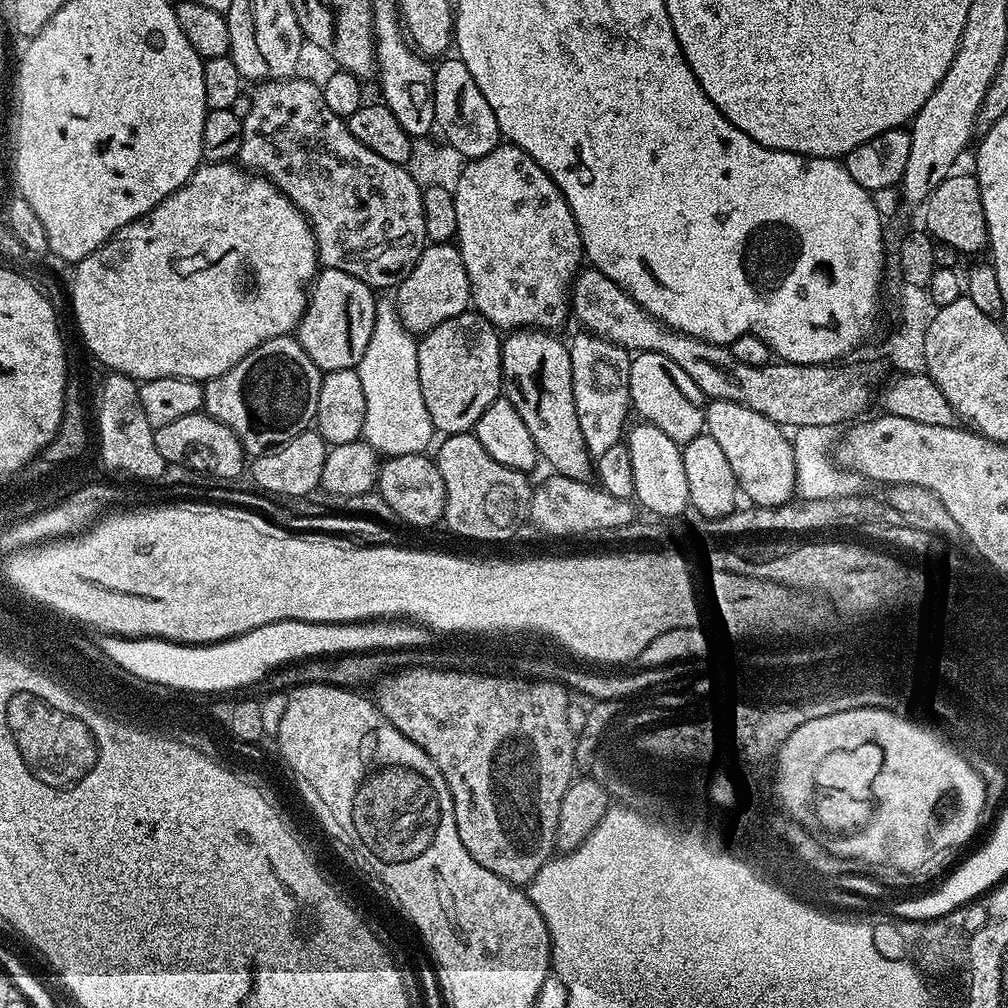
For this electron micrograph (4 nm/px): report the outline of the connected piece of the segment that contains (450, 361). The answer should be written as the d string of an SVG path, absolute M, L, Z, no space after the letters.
M475 310L446 318L419 337L418 382L437 433L472 432L478 418L502 392L501 333Z

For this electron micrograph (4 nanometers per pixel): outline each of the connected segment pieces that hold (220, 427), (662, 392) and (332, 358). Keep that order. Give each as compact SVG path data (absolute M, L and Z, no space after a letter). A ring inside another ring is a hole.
M203 411L186 414L186 418L170 422L170 426L155 429L154 446L158 446L158 454L162 454L169 465L181 464L192 472L201 472L204 478L214 475L216 479L230 478L235 481L246 472L246 453L239 438L225 424Z
M638 352L632 356L630 366L630 398L631 407L643 421L658 426L662 434L674 438L678 445L690 443L695 436L701 435L705 431L704 410L706 407L706 397L702 390L698 390L698 385L678 366L678 362L673 362L666 358L666 354L657 352Z
M321 267L317 271L308 294L308 305L304 308L304 317L294 333L314 366L320 368L321 373L334 370L355 368L362 362L362 354L366 354L366 346L370 346L370 334L374 330L376 321L377 293L366 282L354 278L354 274L346 274L342 270Z

